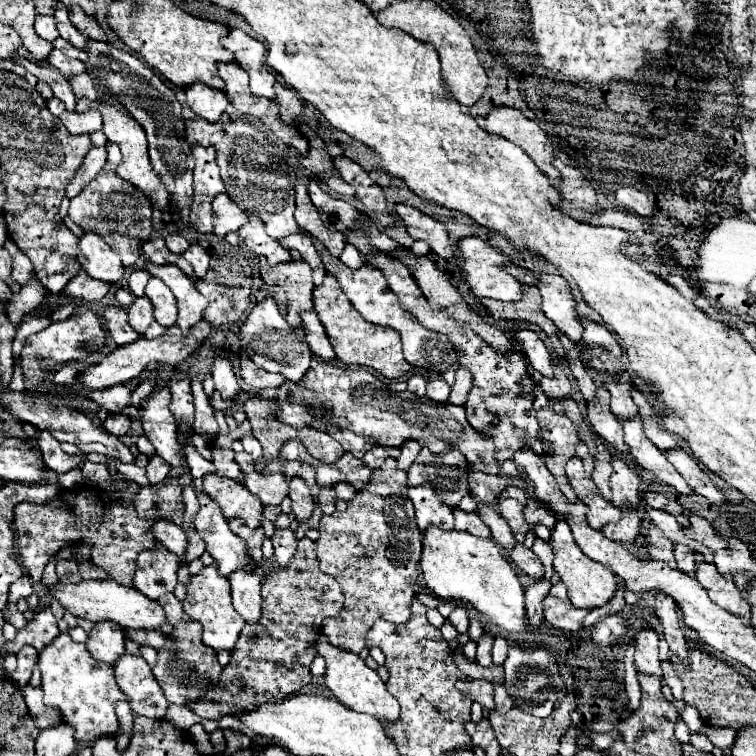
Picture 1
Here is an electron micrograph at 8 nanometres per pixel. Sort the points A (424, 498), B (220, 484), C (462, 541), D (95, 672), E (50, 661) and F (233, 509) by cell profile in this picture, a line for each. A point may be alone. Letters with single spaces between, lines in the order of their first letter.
A
B F
C
D E

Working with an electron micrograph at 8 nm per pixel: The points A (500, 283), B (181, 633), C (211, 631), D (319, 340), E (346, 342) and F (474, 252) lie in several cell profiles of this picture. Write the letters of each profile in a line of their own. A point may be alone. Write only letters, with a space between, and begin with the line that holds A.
A F
B
C
D
E

